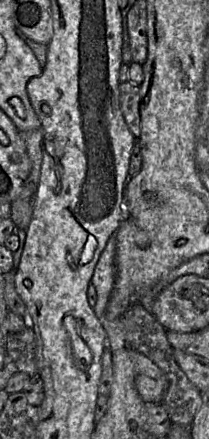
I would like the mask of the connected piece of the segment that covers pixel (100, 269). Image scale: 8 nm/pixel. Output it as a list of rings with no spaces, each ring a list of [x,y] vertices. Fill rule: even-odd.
[[[116,233],[109,238],[91,278],[91,283],[97,292],[97,302],[93,310],[101,323],[102,317],[105,317],[106,305],[115,284],[115,254]]]

